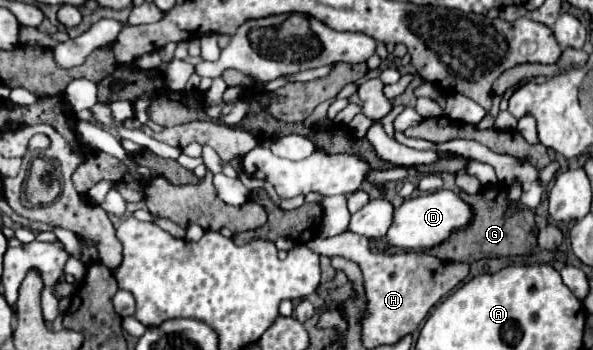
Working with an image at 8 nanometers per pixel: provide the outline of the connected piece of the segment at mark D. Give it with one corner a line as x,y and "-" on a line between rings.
437,190
431,194
421,194
417,198
407,198
397,210
395,210
395,224
389,228
385,242
389,246
397,246
403,250
427,250
433,246
439,246
445,242
455,230
467,228
475,220
473,208
461,200
451,190

